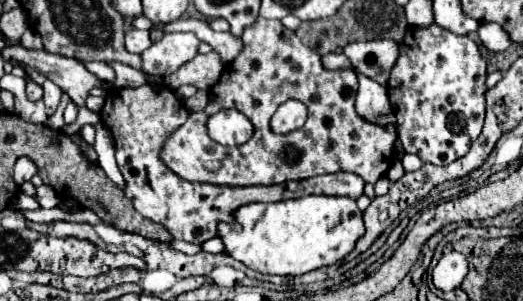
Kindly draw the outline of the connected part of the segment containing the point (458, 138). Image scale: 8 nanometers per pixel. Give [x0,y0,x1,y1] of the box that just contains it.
[388,23,486,165]

